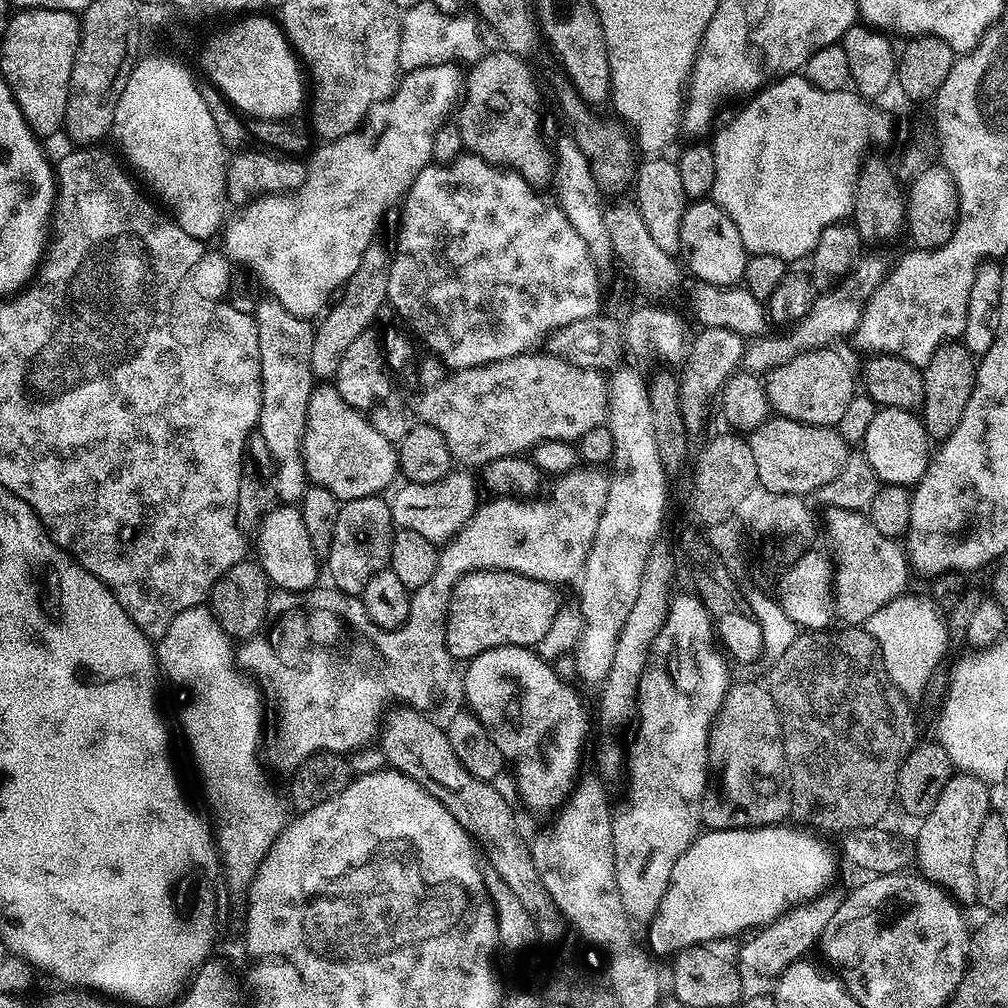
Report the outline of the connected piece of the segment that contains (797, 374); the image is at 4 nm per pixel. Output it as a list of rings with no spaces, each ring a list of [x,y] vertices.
[[[832,346],[815,348],[790,358],[790,362],[767,373],[764,389],[768,391],[769,405],[779,415],[803,424],[817,424],[823,428],[836,426],[858,392],[857,377],[852,377],[851,366],[836,350]]]

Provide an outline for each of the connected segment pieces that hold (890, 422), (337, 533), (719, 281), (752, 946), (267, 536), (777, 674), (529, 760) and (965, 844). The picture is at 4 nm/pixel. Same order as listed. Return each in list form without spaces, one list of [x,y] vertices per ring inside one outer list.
[[[881,407],[871,419],[862,443],[862,454],[870,462],[874,474],[884,484],[915,486],[928,469],[930,441],[924,421],[915,411]]]
[[[383,495],[354,498],[341,503],[338,522],[334,526],[334,542],[326,558],[327,575],[328,572],[332,575],[340,594],[360,596],[366,582],[370,582],[374,574],[389,567],[393,531],[392,505]]]
[[[705,198],[691,201],[682,214],[679,255],[684,256],[685,266],[699,283],[736,286],[744,279],[750,253],[742,242],[742,234],[738,234],[738,226],[734,226],[715,200]]]
[[[822,898],[809,901],[789,909],[779,919],[771,921],[763,928],[753,931],[748,940],[740,948],[738,964],[745,973],[753,972],[756,976],[772,976],[779,978],[795,960],[803,960],[809,955],[811,948],[817,947],[821,934],[826,930],[826,922],[834,918],[834,910],[838,910],[840,900]]]
[[[277,506],[266,514],[266,518],[260,523],[258,531],[255,533],[256,552],[260,569],[268,575],[269,581],[273,585],[276,584],[277,589],[283,590],[288,594],[304,594],[307,588],[312,588],[319,578],[320,572],[322,576],[322,564],[316,555],[314,546],[310,546],[310,534],[306,534],[306,522],[302,522],[302,514],[299,507],[296,506]]]
[[[840,626],[837,632],[828,632],[832,630],[808,630],[805,634],[797,634],[794,642],[786,646],[786,650],[781,656],[775,657],[771,661],[772,669],[768,672],[766,687],[768,693],[774,698],[776,709],[780,712],[780,732],[784,735],[784,760],[788,764],[788,782],[792,785],[792,816],[795,817],[801,825],[809,826],[813,824],[821,833],[840,832],[847,834],[855,832],[858,828],[874,828],[881,823],[880,820],[888,812],[888,807],[894,804],[896,800],[896,779],[900,763],[908,753],[909,748],[913,747],[916,734],[916,726],[912,722],[912,708],[909,697],[894,686],[886,666],[882,662],[882,650],[878,642],[868,633],[864,626]]]
[[[505,646],[502,648],[491,648],[482,654],[472,657],[467,661],[464,672],[464,696],[468,699],[467,707],[482,722],[482,726],[490,734],[494,746],[503,752],[505,761],[516,763],[516,772],[520,775],[520,792],[524,795],[524,800],[532,808],[553,808],[561,803],[561,800],[568,794],[573,787],[576,770],[580,766],[580,751],[584,748],[584,735],[588,732],[588,722],[584,718],[584,708],[580,705],[579,696],[572,690],[571,686],[564,680],[556,677],[556,672],[551,663],[538,656],[531,647],[517,648],[515,646]]]
[[[954,774],[942,786],[938,802],[919,821],[920,829],[914,835],[916,863],[919,875],[925,880],[949,890],[956,888],[975,889],[974,882],[974,842],[978,830],[990,814],[988,808],[989,785],[971,774]]]

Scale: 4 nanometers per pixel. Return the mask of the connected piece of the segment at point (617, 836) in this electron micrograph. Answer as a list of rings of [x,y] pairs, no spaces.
[[[695,594],[689,596],[671,597],[668,606],[668,617],[664,625],[652,642],[651,652],[648,655],[642,674],[640,675],[640,685],[636,694],[636,716],[640,725],[636,728],[636,737],[632,740],[632,749],[626,752],[626,772],[628,768],[628,789],[624,792],[624,801],[615,805],[612,813],[612,841],[614,842],[614,874],[618,878],[618,894],[622,894],[622,906],[628,911],[629,917],[633,921],[646,920],[661,909],[664,903],[664,895],[670,882],[670,874],[674,870],[674,862],[696,839],[702,828],[700,819],[700,803],[704,797],[704,792],[708,788],[710,779],[710,769],[708,766],[708,740],[711,739],[714,731],[716,717],[720,714],[720,707],[724,701],[724,695],[729,690],[730,679],[728,680],[728,668],[724,665],[725,657],[721,649],[714,643],[714,623],[709,616],[706,606],[703,605],[699,597]]]

